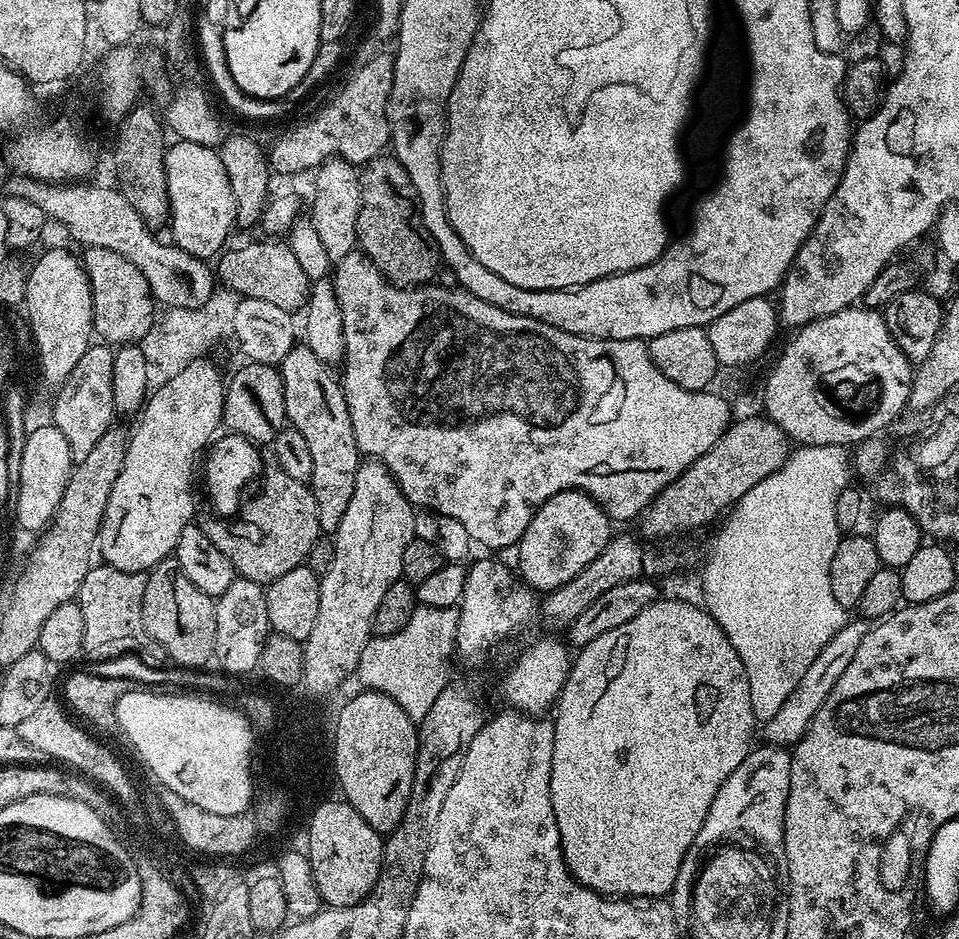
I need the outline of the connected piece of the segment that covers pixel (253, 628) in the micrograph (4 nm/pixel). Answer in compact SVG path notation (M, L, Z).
M237 578L230 582L230 586L226 586L226 594L215 597L215 601L215 663L220 663L219 667L228 674L237 674L236 672L255 673L260 666L262 646L270 634L268 615L266 614L265 585Z

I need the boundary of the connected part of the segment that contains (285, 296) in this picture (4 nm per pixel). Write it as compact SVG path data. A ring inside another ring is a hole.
M264 239L268 240L260 240L257 244L244 244L241 248L229 247L219 257L219 283L223 287L225 284L230 291L237 292L237 297L262 298L262 302L270 302L273 306L279 306L293 314L299 313L308 303L310 281L306 270L302 270L298 258L294 258L294 250L290 250L290 246L283 239Z

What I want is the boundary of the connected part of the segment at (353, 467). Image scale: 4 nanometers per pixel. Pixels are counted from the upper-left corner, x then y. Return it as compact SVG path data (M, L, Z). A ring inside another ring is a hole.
M307 346L292 348L278 367L284 387L287 423L296 428L302 438L306 438L310 454L314 457L310 487L314 502L318 502L318 522L321 526L335 526L340 523L342 514L346 514L346 506L350 506L354 478L362 459L360 447L354 438L354 426L350 422L344 389L341 381L332 377L333 369L322 363L318 354Z

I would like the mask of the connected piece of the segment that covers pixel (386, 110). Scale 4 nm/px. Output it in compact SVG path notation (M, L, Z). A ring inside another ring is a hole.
M377 51L376 55L365 59L365 63L344 84L344 89L317 114L313 120L300 124L289 136L284 136L270 148L270 164L280 172L311 173L332 157L340 157L355 166L363 166L381 155L389 147L392 138L390 123L390 101L392 100L392 82L394 80L394 56L391 51Z

